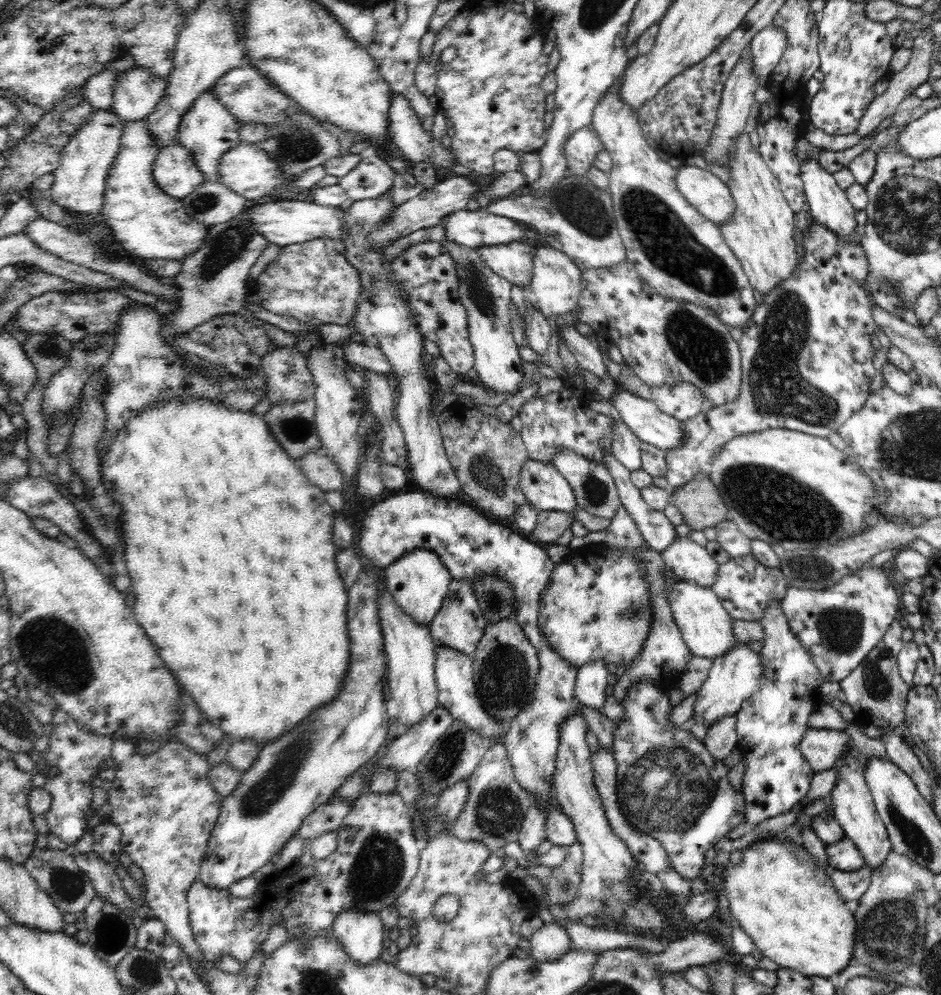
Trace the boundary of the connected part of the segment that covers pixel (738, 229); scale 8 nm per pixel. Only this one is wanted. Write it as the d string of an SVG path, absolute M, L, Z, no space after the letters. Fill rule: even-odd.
M742 129L729 144L727 153L721 160L721 165L728 172L728 180L725 185L728 187L729 196L733 200L733 211L729 217L717 225L722 240L726 242L728 249L734 254L743 266L749 282L754 290L760 294L766 294L780 279L786 278L793 271L795 265L796 245L792 240L792 230L794 230L794 213L782 193L779 180L776 175L768 168L764 157L760 154L759 147L754 147L750 141L750 135Z

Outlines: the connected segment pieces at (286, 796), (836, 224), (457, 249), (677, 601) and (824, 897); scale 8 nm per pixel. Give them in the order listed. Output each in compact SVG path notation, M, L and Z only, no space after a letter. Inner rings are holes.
M363 570L358 581L347 592L346 630L349 636L349 657L343 683L330 699L311 710L298 726L265 742L252 764L240 775L235 789L220 803L210 831L199 877L210 888L229 890L230 886L246 876L252 876L268 864L302 826L302 822L319 806L328 802L336 790L363 765L373 759L378 747L385 741L390 720L386 713L382 680L387 673L383 636L377 617L378 585Z
M808 155L799 166L800 178L803 184L803 192L806 200L809 202L808 213L815 222L820 226L828 227L832 231L836 231L836 235L850 239L850 241L860 241L861 236L856 232L856 221L854 221L854 208L845 195L845 190L841 189L834 179L834 175L824 169L814 155Z
M450 239L441 240L442 249L452 259L457 278L456 294L465 308L467 331L473 350L473 370L478 373L482 385L496 392L518 392L523 377L523 360L518 343L512 335L510 302L512 285L486 265L480 250L461 246Z
M678 580L670 588L667 600L674 622L693 655L713 659L736 644L730 630L731 616L723 609L720 600L709 587Z
M783 835L756 838L741 850L736 862L724 866L720 880L721 897L728 913L734 916L740 928L752 939L755 948L772 959L778 967L805 976L834 979L852 960L852 942L856 931L853 912L839 897L827 869L816 861L816 857L808 852L803 843L786 839Z

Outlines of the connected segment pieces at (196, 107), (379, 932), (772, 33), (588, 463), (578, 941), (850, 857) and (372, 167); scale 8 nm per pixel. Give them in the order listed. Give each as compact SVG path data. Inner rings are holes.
M210 88L203 90L192 102L192 106L188 106L188 110L180 116L176 136L178 142L192 151L196 165L204 171L204 178L210 181L218 180L216 165L220 155L240 141L239 124Z
M346 907L332 923L333 934L347 954L361 964L376 960L387 942L387 931L379 913Z
M770 23L761 32L754 35L754 39L750 42L752 50L752 65L754 65L754 73L760 75L760 89L763 93L766 89L768 78L774 68L778 66L780 58L784 56L788 45L788 32Z
M560 446L556 454L552 456L550 463L572 489L579 510L586 511L588 514L606 521L610 521L614 517L621 501L614 480L601 462L589 460L576 450Z
M566 922L565 928L571 937L571 945L574 949L598 949L602 953L610 949L630 948L634 942L632 934L620 934L616 931L604 930L604 928L592 929L580 922Z
M846 836L835 843L824 845L828 868L842 872L854 872L867 866L860 849L856 847L852 839Z
M368 153L366 155L363 154L363 157L353 169L350 169L348 174L340 177L338 184L348 193L349 198L357 201L363 198L377 197L386 191L391 192L395 175L381 157Z

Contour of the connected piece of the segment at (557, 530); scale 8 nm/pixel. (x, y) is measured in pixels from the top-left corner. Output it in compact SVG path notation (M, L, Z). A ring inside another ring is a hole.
M538 511L536 526L532 528L529 538L547 546L557 543L568 528L572 526L570 514L558 511Z

